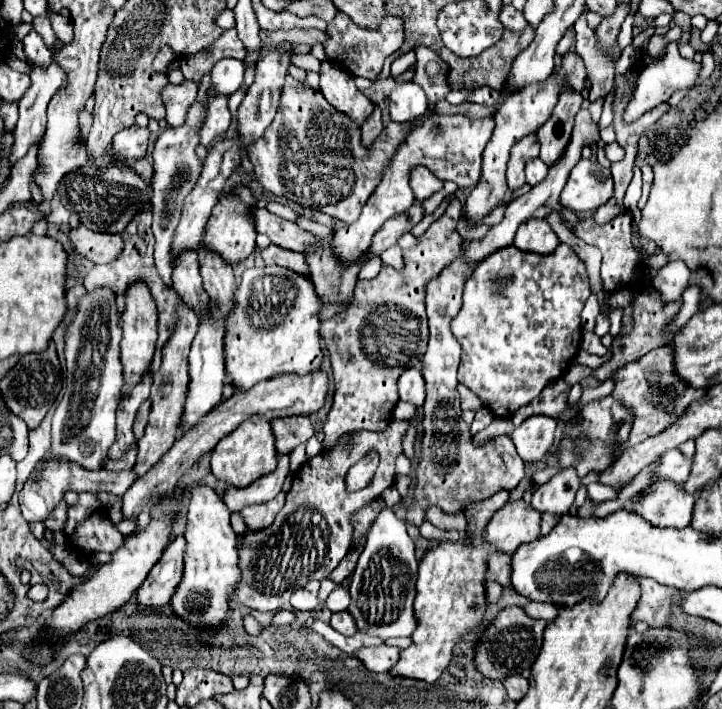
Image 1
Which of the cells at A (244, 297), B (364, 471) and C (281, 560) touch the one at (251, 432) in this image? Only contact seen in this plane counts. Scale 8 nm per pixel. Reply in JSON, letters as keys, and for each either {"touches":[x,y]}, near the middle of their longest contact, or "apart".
{"A":"apart","B":"apart","C":"apart"}

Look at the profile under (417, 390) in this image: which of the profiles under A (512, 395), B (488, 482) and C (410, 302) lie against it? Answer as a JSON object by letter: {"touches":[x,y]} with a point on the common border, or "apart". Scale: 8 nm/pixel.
{"A":"apart","B":{"touches":[424,385]},"C":{"touches":[399,377]}}

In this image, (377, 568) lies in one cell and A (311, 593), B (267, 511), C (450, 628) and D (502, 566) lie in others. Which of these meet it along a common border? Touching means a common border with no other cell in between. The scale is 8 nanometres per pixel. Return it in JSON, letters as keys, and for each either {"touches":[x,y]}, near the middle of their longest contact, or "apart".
{"A":"apart","B":"apart","C":{"touches":[414,600]},"D":"apart"}

